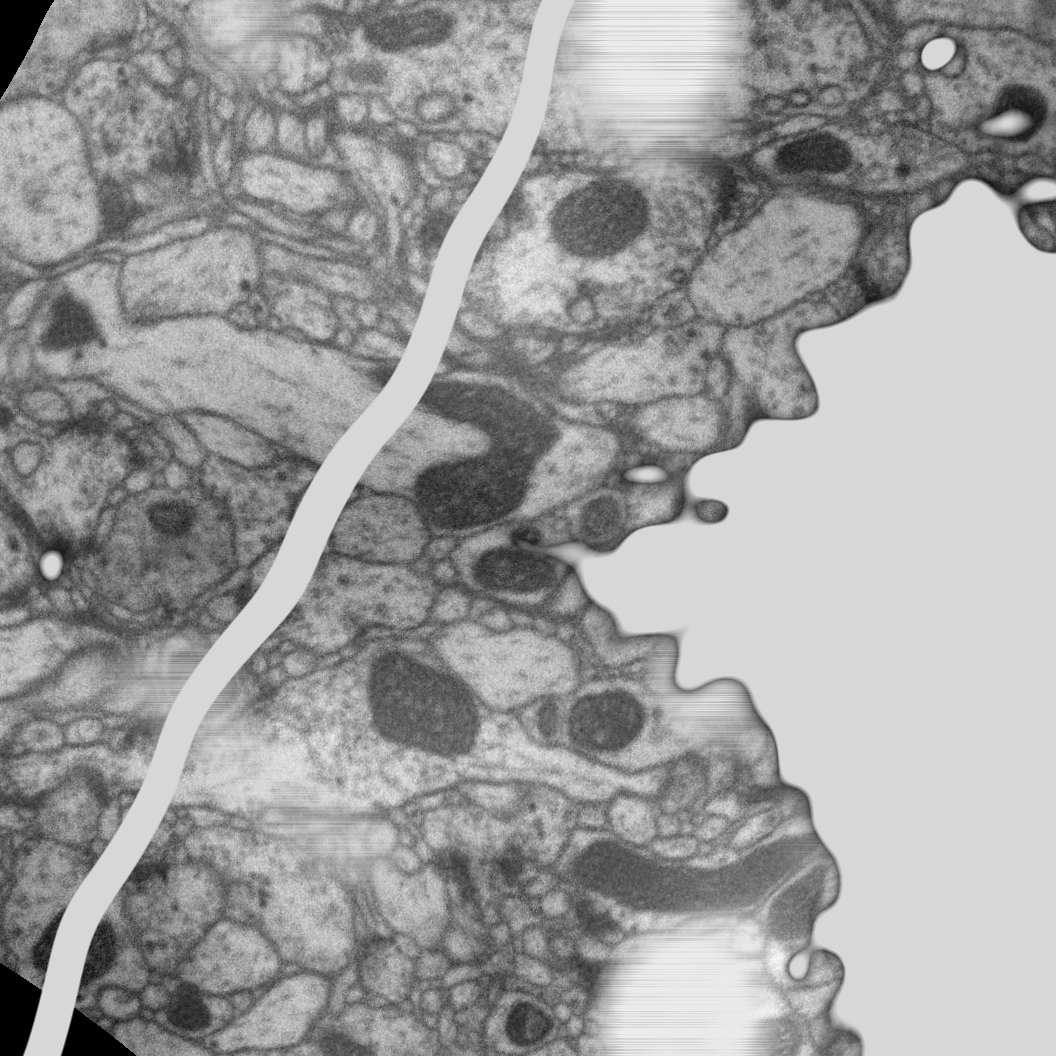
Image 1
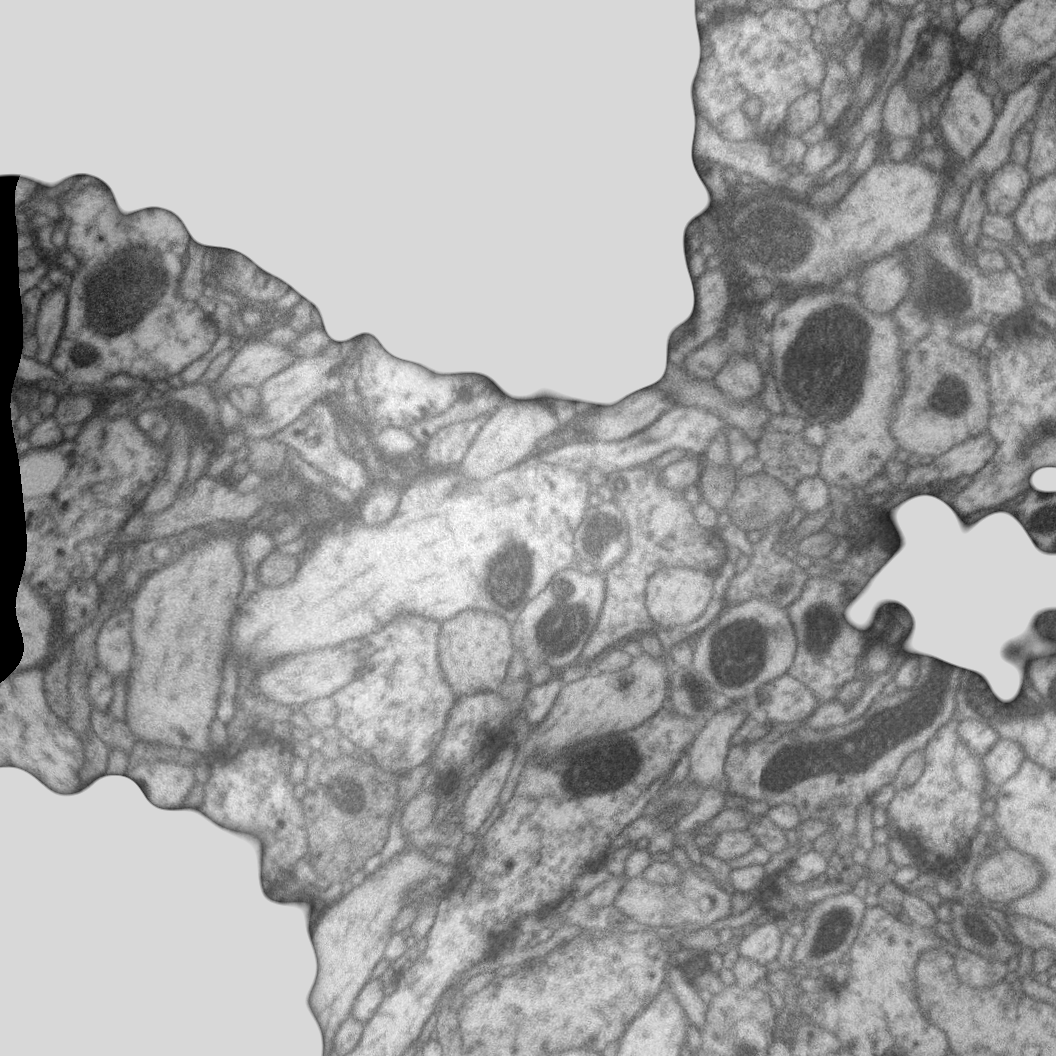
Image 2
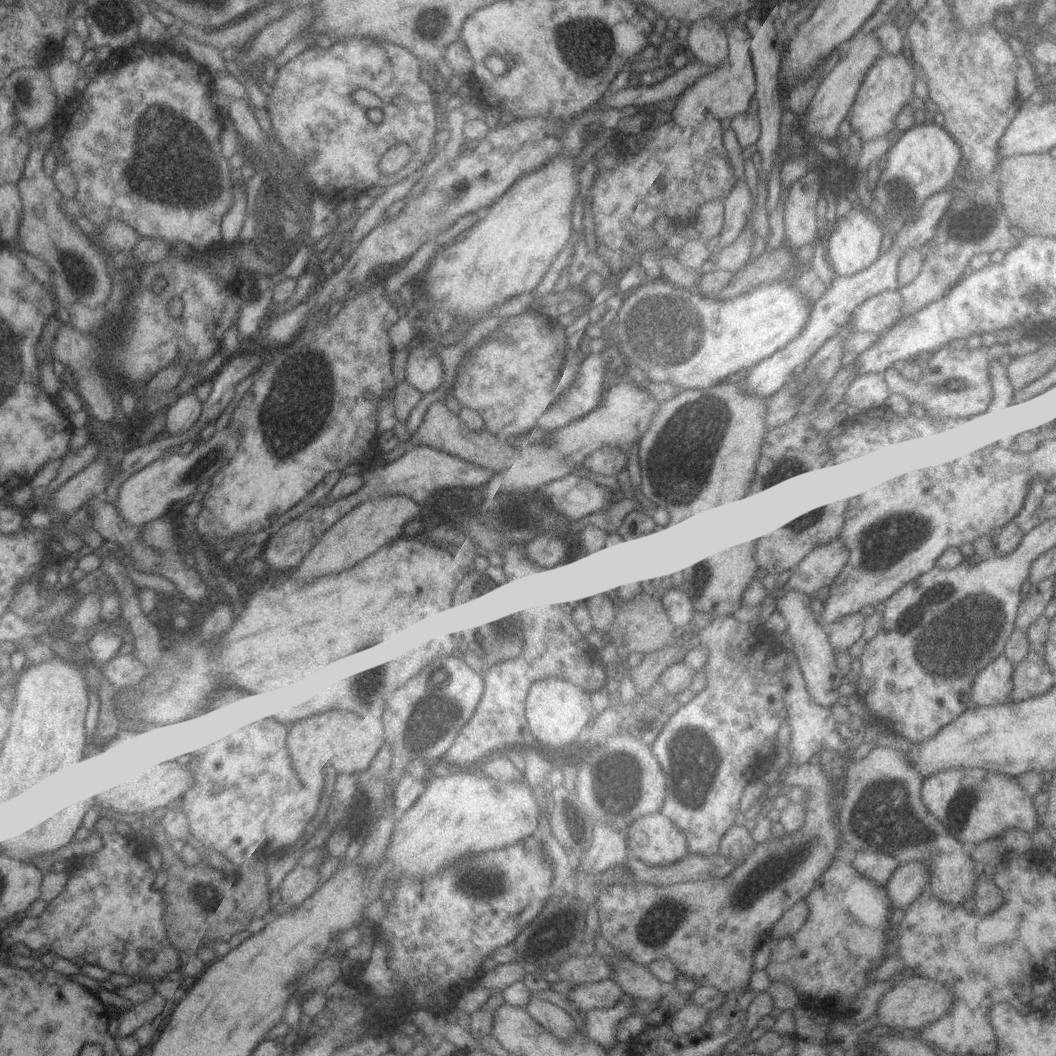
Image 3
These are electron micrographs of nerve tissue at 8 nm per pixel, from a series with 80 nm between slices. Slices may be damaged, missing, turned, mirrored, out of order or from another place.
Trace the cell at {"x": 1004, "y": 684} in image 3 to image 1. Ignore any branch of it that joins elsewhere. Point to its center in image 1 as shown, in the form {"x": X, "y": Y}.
{"x": 630, "y": 887}

